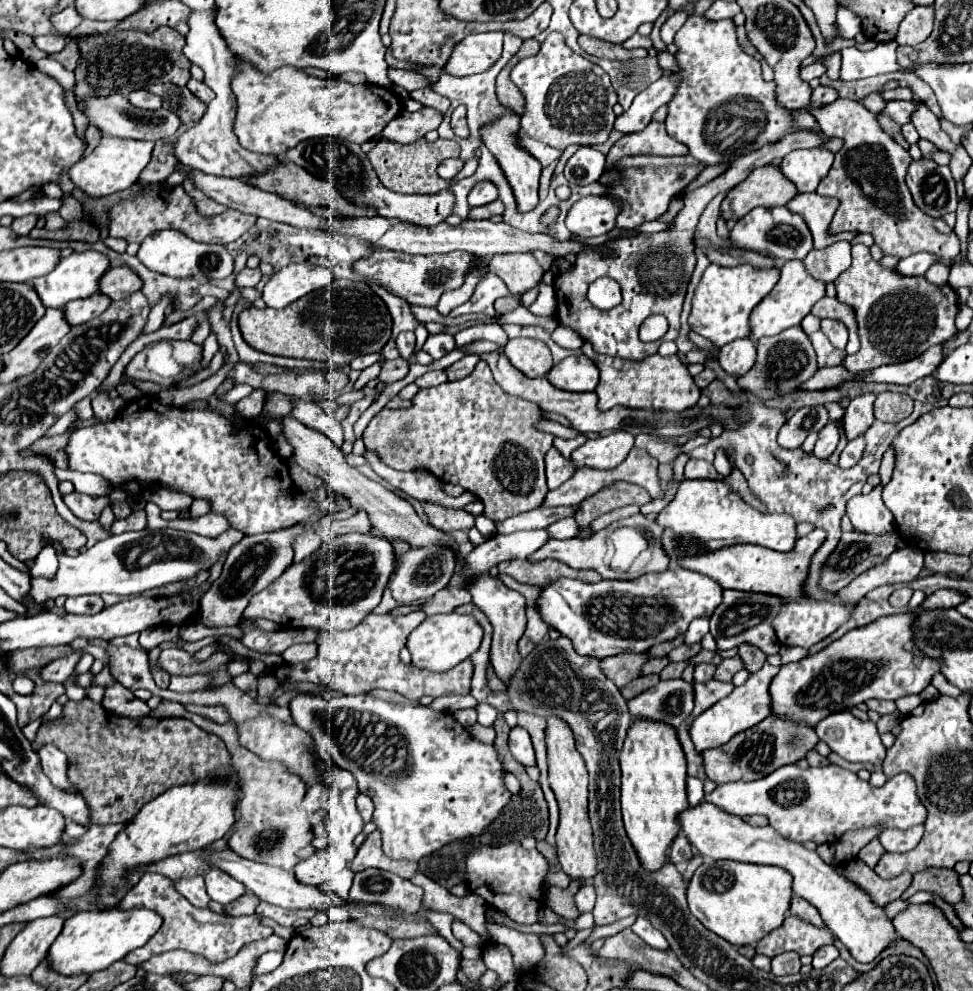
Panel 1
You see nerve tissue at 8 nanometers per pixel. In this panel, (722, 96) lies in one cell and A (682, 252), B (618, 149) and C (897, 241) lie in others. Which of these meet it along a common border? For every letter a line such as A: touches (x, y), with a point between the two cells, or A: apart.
A: touches (777, 140)
B: touches (675, 139)
C: touches (817, 122)

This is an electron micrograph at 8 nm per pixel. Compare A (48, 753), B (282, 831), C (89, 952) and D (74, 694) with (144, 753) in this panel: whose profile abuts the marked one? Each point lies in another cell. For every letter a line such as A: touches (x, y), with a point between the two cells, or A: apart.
A: touches (66, 760)
B: touches (201, 729)
C: apart
D: touches (76, 701)

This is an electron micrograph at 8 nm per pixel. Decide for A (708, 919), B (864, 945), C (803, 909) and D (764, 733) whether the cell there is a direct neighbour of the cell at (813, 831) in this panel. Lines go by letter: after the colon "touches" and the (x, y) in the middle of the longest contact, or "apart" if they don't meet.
A: apart
B: touches (723, 809)
C: apart
D: touches (758, 778)

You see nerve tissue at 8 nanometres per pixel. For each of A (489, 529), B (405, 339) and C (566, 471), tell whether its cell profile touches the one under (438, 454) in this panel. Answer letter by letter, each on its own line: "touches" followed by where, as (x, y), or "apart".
A: touches (489, 518)
B: apart
C: touches (544, 468)

